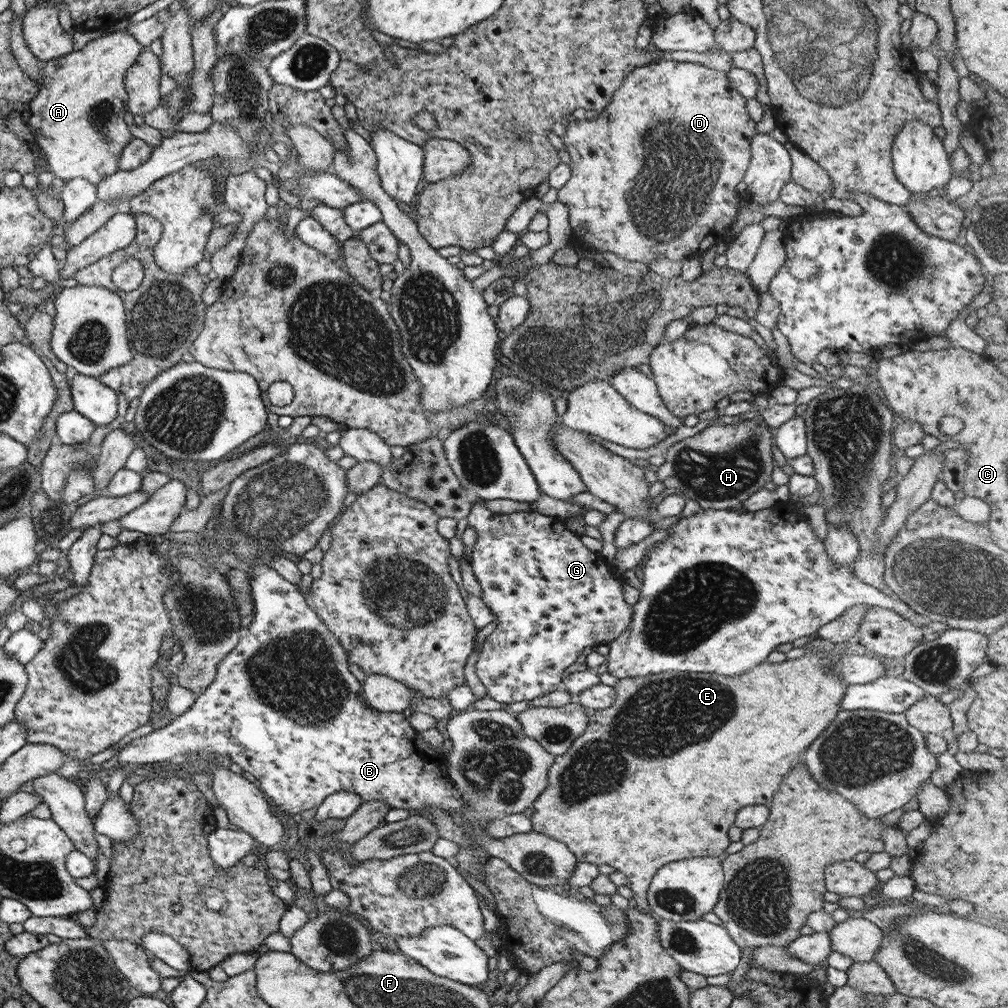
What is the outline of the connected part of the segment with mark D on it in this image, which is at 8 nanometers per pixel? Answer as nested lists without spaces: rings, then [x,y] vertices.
[[[662,60],[658,64],[646,64],[634,68],[624,77],[618,90],[614,91],[611,102],[593,120],[575,120],[565,122],[566,132],[562,136],[566,152],[570,154],[570,179],[557,190],[558,202],[566,204],[569,210],[569,222],[572,226],[572,247],[588,245],[593,251],[609,252],[630,260],[650,264],[658,258],[684,260],[684,258],[705,254],[712,246],[728,243],[728,228],[738,216],[741,200],[736,187],[743,182],[751,162],[751,139],[757,133],[756,123],[747,112],[747,99],[732,88],[725,71],[710,69],[707,66],[675,60]]]

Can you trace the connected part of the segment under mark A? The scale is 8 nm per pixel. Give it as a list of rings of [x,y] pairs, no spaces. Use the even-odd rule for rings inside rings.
[[[128,30],[103,34],[88,42],[78,51],[72,51],[57,59],[49,60],[42,69],[42,87],[37,96],[29,103],[27,123],[34,132],[37,154],[46,162],[42,162],[40,173],[51,172],[54,181],[63,185],[73,179],[82,178],[90,185],[98,186],[116,172],[121,166],[122,152],[133,140],[129,125],[125,122],[125,113],[129,109],[129,97],[124,88],[124,73],[144,51],[144,46],[128,34]]]

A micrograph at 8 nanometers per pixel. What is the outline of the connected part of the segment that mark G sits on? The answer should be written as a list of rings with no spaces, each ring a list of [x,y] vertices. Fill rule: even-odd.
[[[472,497],[472,500],[472,508],[470,508],[470,512],[466,518],[468,520],[468,526],[474,528],[478,537],[473,546],[470,567],[474,571],[476,581],[482,586],[483,596],[480,598],[496,614],[496,619],[494,620],[496,621],[496,629],[488,636],[488,639],[484,642],[484,646],[482,646],[478,662],[476,662],[475,672],[483,682],[487,690],[487,695],[492,700],[496,700],[496,702],[512,704],[512,702],[522,702],[522,700],[536,700],[540,696],[546,696],[550,692],[558,691],[558,686],[563,684],[562,676],[564,676],[564,670],[576,663],[585,648],[588,648],[588,646],[593,648],[595,645],[610,644],[614,640],[617,640],[618,636],[624,630],[628,630],[633,624],[633,606],[626,604],[626,598],[624,598],[624,590],[622,588],[624,580],[618,578],[616,570],[613,569],[608,563],[608,560],[600,552],[590,551],[582,543],[580,536],[574,534],[574,532],[570,532],[564,519],[538,513],[535,508],[534,511],[528,512],[520,511],[510,514],[493,513],[488,509],[485,500],[477,497]]]

